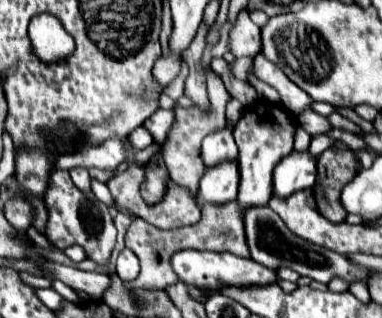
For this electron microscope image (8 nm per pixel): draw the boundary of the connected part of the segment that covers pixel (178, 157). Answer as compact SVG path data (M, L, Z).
M206 70L206 82L208 82L208 100L210 100L210 108L204 110L204 114L197 107L183 108L178 105L175 107L175 120L172 124L172 130L166 138L166 142L162 144L162 156L164 156L164 164L170 172L170 178L180 184L180 188L186 188L194 202L196 202L196 186L206 170L204 162L198 162L198 148L200 142L204 140L204 136L208 136L212 130L218 130L222 126L226 126L226 104L230 100L230 94L226 92L222 80L218 78L216 72Z

